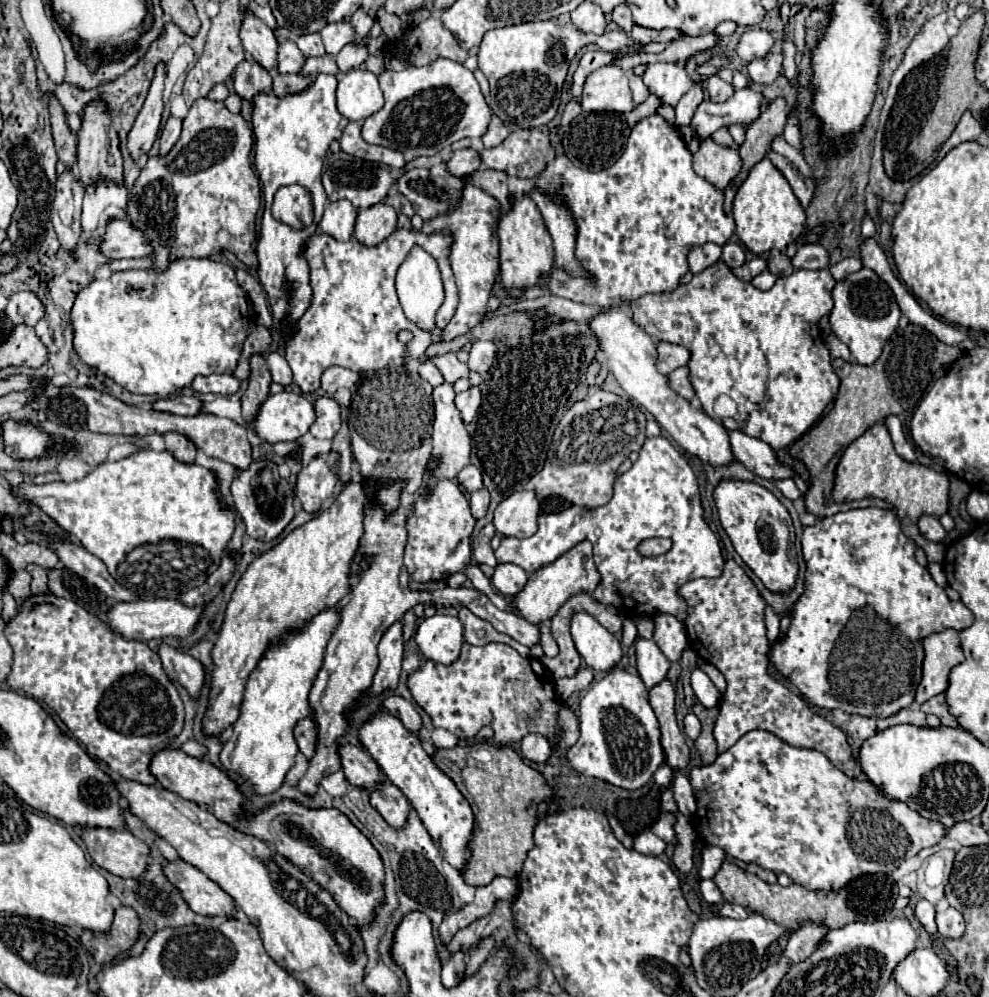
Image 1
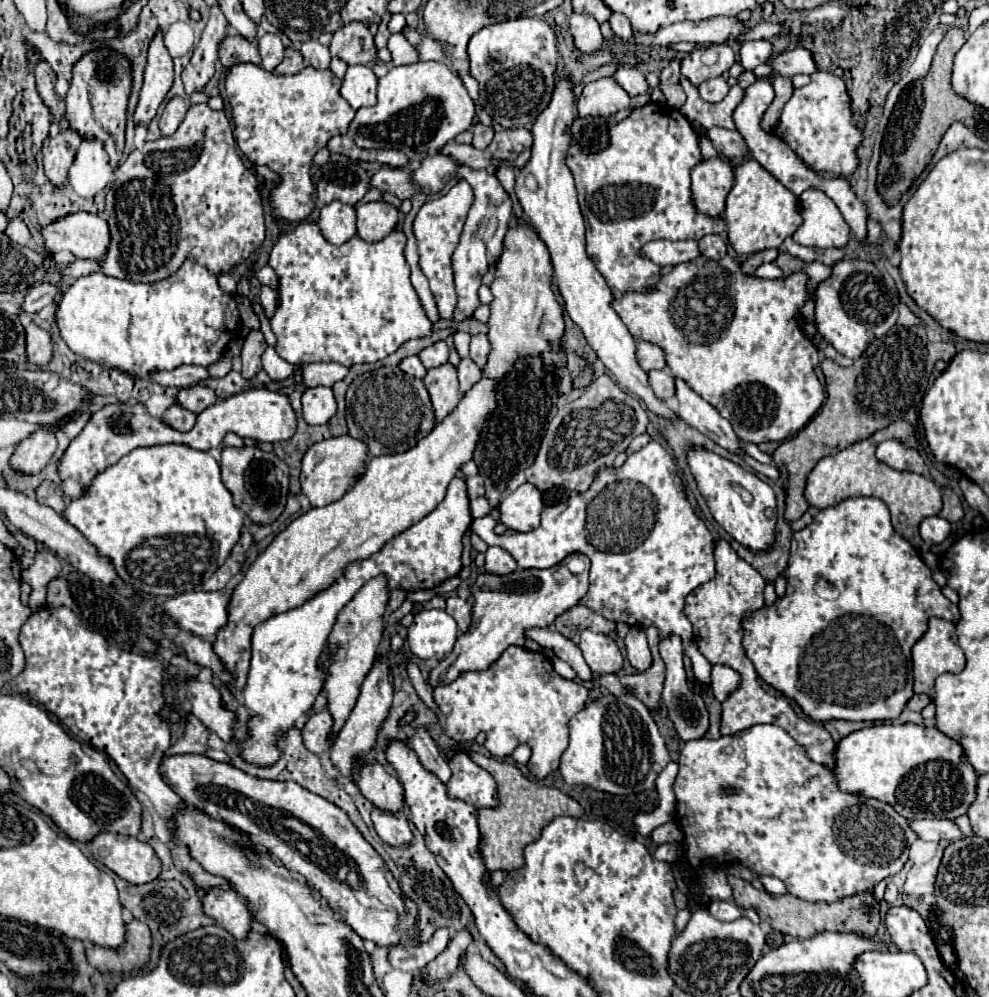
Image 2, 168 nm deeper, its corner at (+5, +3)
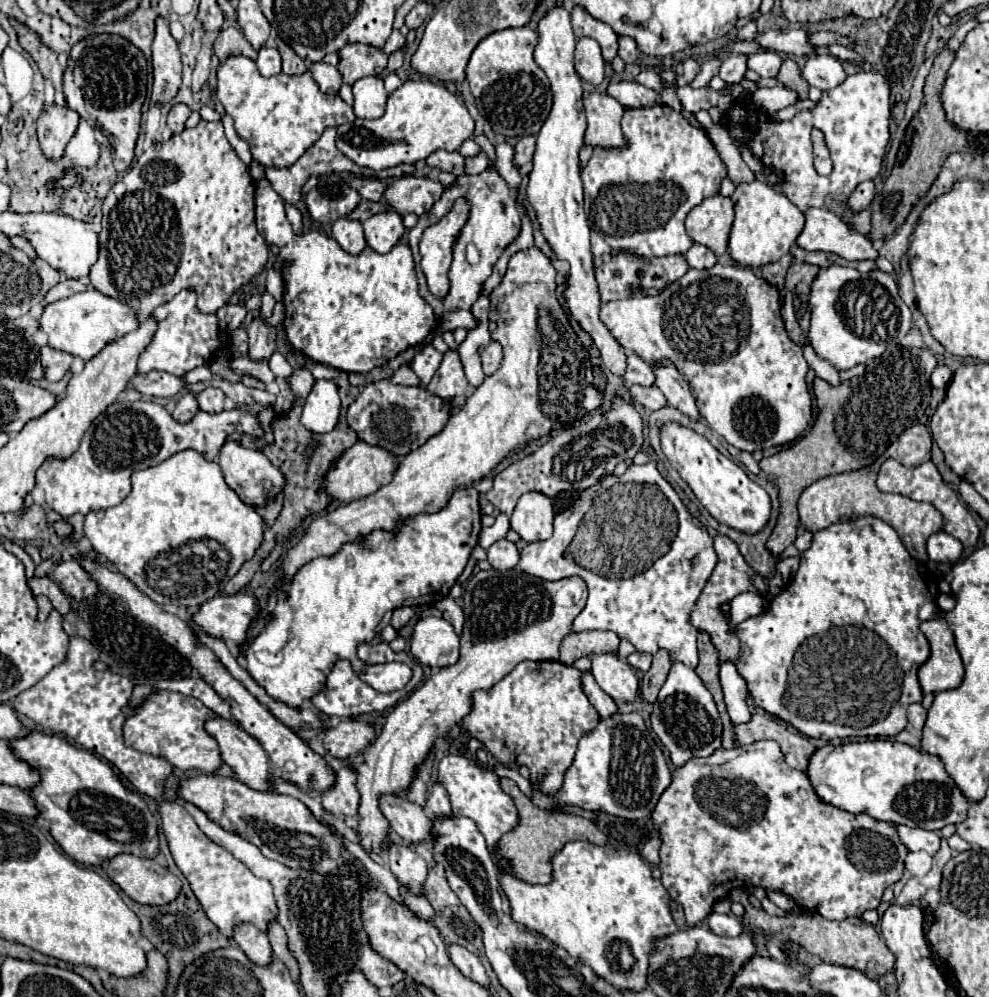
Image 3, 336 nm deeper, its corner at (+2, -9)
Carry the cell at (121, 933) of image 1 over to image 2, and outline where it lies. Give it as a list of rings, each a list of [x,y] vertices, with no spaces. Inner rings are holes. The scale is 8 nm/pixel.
[[[139,920],[127,922],[127,936],[119,948],[101,948],[91,944],[87,948],[87,960],[99,972],[131,972],[149,960],[151,932],[147,924]]]

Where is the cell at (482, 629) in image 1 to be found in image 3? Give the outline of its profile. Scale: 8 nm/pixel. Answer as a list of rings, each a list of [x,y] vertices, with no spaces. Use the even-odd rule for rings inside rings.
[[[442,598],[440,602],[436,602],[436,608],[442,612],[442,616],[454,626],[454,630],[460,634],[462,626],[464,626],[464,612],[462,608],[452,600],[452,598]]]

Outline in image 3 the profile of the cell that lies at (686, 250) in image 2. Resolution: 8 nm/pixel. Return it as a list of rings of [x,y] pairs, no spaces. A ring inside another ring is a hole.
[[[620,252],[620,254],[604,260],[604,262],[594,264],[594,276],[596,276],[596,282],[598,282],[602,302],[630,298],[632,288],[638,288],[638,286],[662,290],[666,284],[684,276],[686,270],[688,270],[688,262],[684,260],[682,254],[662,256],[662,258],[642,258],[642,256],[634,256],[630,252]]]

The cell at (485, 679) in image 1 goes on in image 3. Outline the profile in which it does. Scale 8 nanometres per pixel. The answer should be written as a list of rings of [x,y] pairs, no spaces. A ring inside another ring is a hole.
[[[520,662],[510,674],[506,674],[490,692],[478,690],[474,692],[472,712],[462,720],[462,726],[478,738],[498,762],[502,764],[526,764],[530,768],[530,780],[540,784],[540,790],[546,794],[554,794],[562,786],[562,778],[566,768],[572,764],[572,758],[578,748],[580,736],[592,732],[600,722],[596,708],[588,702],[580,688],[582,670],[566,666],[562,662]]]

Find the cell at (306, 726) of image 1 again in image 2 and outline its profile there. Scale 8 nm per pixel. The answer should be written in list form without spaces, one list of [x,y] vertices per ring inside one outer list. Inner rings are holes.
[[[327,710],[323,712],[317,712],[313,714],[307,724],[303,726],[303,744],[309,752],[313,754],[323,754],[331,748],[331,740],[329,740],[329,730],[331,730],[331,724],[333,724],[333,718]]]

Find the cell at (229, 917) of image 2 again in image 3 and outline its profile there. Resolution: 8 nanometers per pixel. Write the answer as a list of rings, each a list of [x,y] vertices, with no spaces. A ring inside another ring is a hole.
[[[238,924],[234,930],[234,942],[244,950],[244,954],[260,966],[268,966],[272,962],[272,946],[264,932],[260,932],[252,924]]]

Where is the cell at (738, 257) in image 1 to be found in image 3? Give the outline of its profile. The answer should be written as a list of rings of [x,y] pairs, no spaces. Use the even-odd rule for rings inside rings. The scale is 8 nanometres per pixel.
[[[692,244],[688,248],[688,252],[684,252],[684,258],[686,262],[690,264],[690,268],[712,268],[716,262],[718,262],[718,256],[714,252],[710,252],[706,246],[702,244]]]

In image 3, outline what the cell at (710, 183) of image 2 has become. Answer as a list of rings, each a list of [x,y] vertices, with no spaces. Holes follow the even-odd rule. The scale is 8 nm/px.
[[[716,194],[712,198],[706,198],[688,214],[686,232],[694,242],[710,248],[716,256],[722,256],[728,246],[732,222],[734,222],[732,200]]]

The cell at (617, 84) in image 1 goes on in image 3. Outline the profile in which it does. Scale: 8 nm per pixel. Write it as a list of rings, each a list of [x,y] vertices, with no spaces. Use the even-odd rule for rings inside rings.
[[[590,94],[584,98],[584,110],[588,118],[588,130],[584,144],[600,148],[624,148],[624,132],[620,128],[620,118],[624,106],[608,94]]]

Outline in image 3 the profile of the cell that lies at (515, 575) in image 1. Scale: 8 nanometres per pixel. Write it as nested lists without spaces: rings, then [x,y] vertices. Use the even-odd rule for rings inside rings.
[[[502,538],[498,542],[494,542],[490,548],[488,548],[488,562],[492,564],[492,568],[496,570],[508,570],[508,568],[514,568],[518,564],[518,550],[514,546],[514,542]]]

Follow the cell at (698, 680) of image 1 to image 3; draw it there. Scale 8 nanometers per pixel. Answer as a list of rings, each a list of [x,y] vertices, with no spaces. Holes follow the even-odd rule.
[[[632,464],[622,476],[604,476],[598,484],[580,492],[580,498],[566,512],[556,514],[554,528],[556,530],[550,540],[532,542],[520,552],[520,568],[542,580],[580,576],[586,582],[588,602],[574,620],[574,632],[610,630],[618,638],[630,640],[638,652],[656,654],[658,648],[666,648],[674,662],[696,668],[698,632],[690,624],[690,610],[694,608],[702,588],[706,586],[718,558],[706,526],[686,510],[680,496],[658,472],[656,464]],[[688,550],[696,550],[694,558],[690,560],[690,572],[682,568],[684,552]]]

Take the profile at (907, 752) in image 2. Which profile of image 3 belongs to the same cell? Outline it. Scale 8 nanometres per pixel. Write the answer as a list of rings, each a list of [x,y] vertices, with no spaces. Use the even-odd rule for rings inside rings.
[[[882,738],[852,742],[852,744],[838,744],[838,746],[826,744],[822,748],[816,748],[806,774],[822,802],[852,814],[868,814],[876,820],[906,824],[910,828],[914,828],[916,824],[922,830],[942,830],[946,824],[960,824],[966,820],[966,812],[970,806],[964,794],[946,774],[944,764],[940,762],[938,756],[930,756],[922,750],[914,750],[908,744],[882,740]]]

